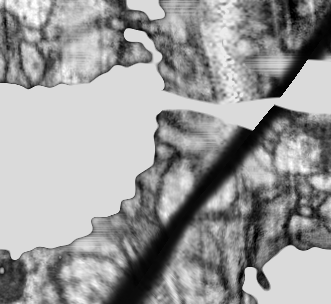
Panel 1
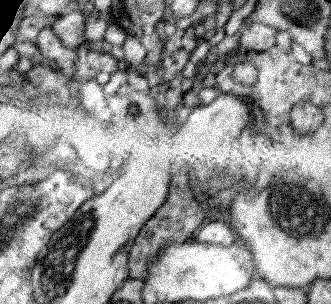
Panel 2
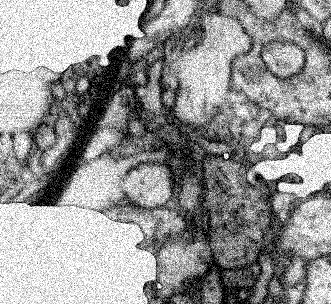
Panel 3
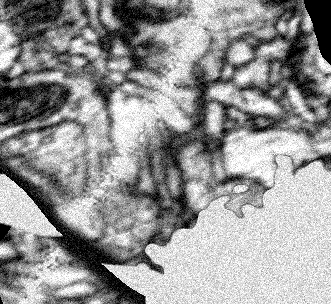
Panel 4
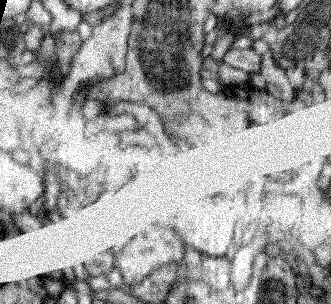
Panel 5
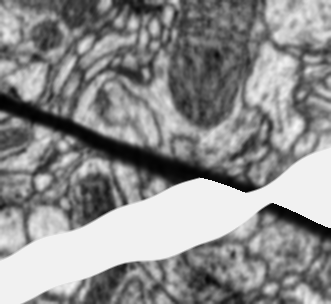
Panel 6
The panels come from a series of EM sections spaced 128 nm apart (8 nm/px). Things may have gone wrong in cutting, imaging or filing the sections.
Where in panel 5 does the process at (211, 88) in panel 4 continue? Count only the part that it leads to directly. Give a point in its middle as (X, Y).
(248, 61)

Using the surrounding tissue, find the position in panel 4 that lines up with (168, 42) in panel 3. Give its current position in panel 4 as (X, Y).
(250, 121)

